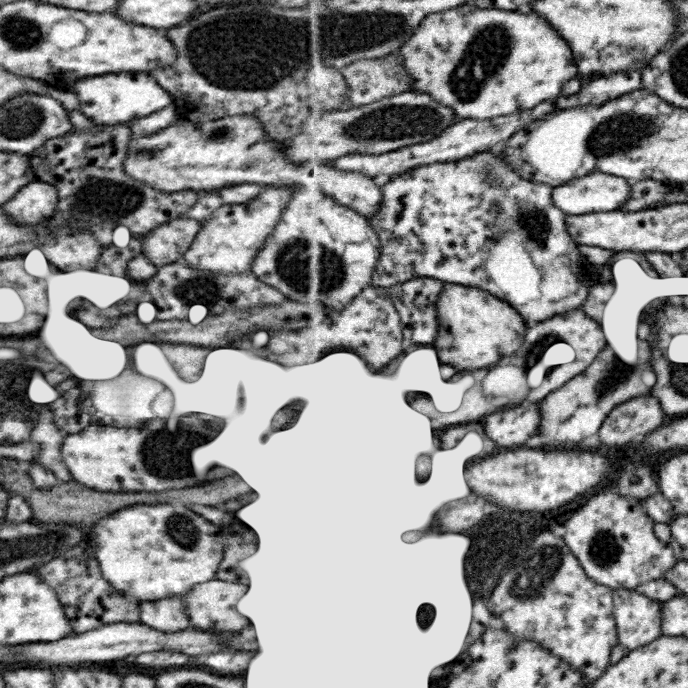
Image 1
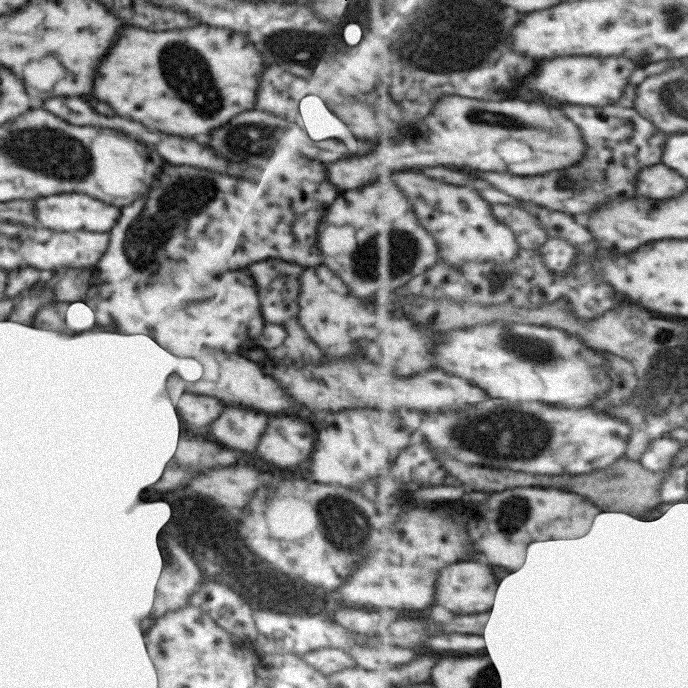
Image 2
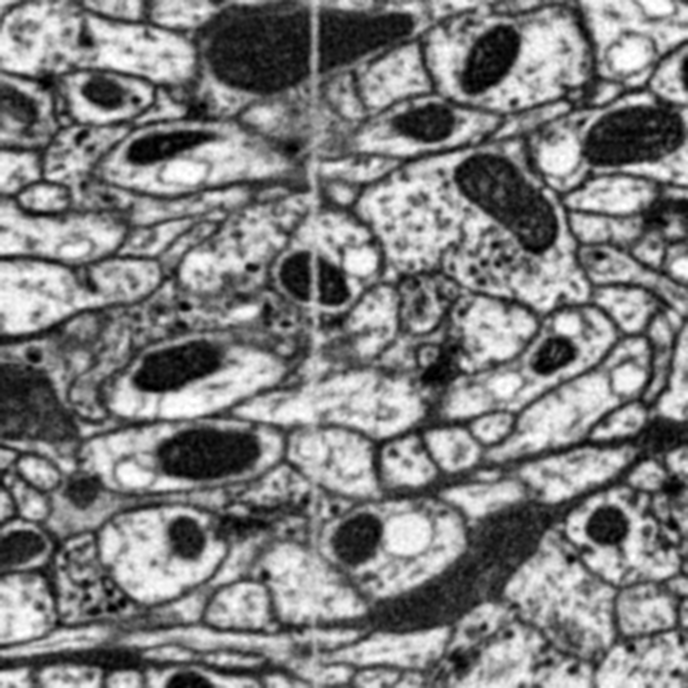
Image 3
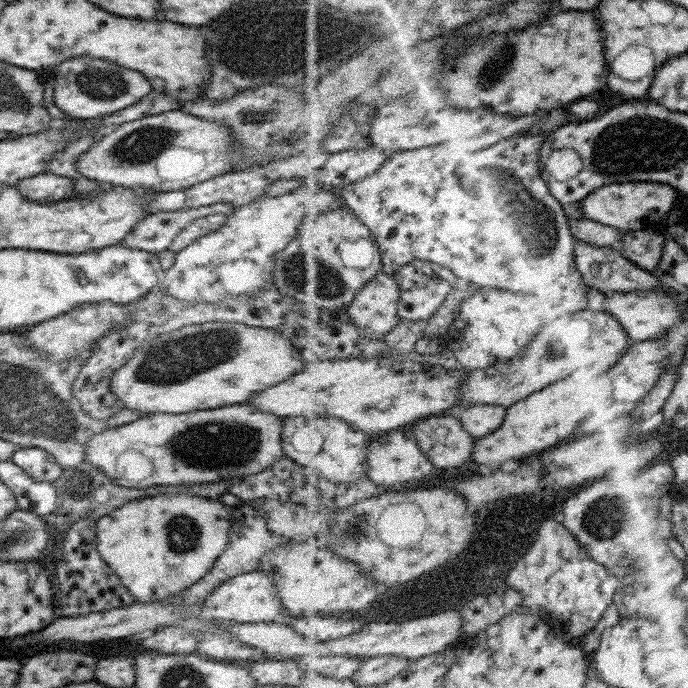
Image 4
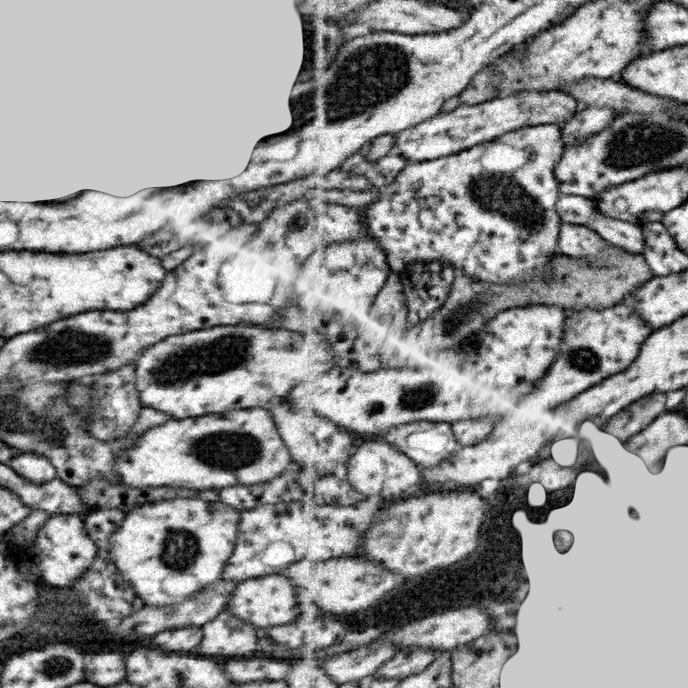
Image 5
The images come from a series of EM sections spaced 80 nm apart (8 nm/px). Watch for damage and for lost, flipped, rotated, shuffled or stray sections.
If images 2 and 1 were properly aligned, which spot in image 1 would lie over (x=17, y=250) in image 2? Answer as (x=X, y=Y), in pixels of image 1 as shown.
(x=659, y=232)

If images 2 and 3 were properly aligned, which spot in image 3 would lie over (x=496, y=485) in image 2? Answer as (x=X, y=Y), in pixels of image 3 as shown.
(x=202, y=503)

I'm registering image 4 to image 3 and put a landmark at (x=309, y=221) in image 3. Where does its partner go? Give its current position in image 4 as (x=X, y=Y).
(x=306, y=213)

